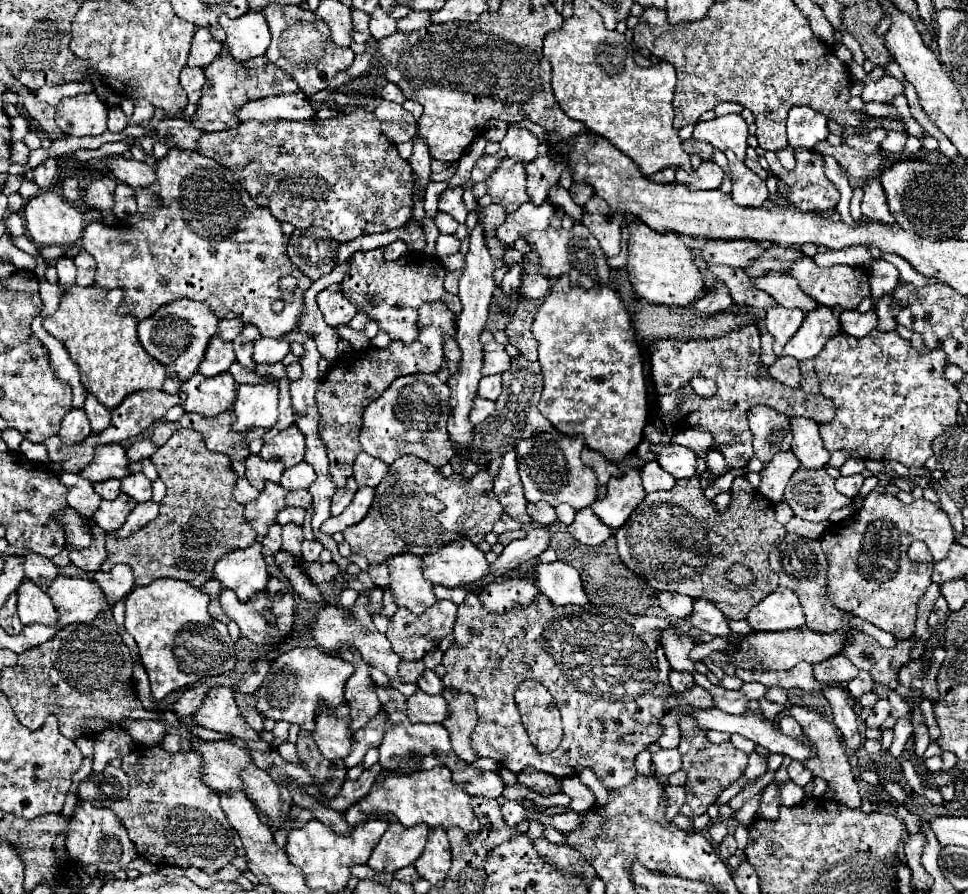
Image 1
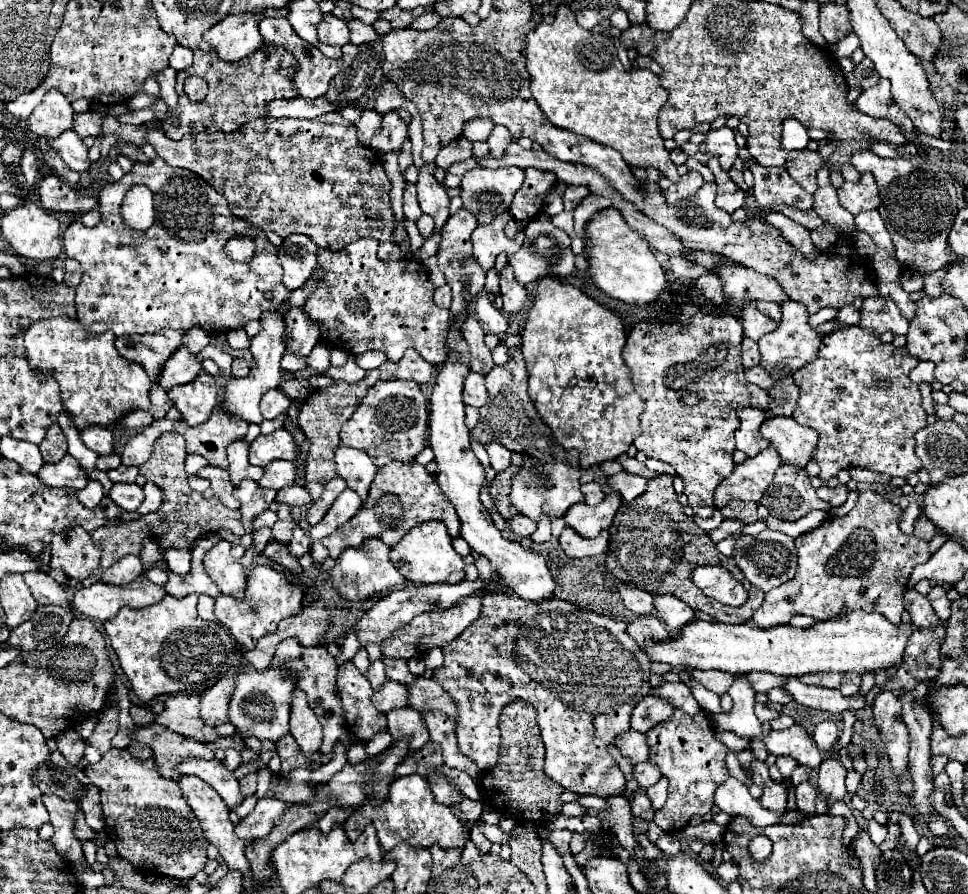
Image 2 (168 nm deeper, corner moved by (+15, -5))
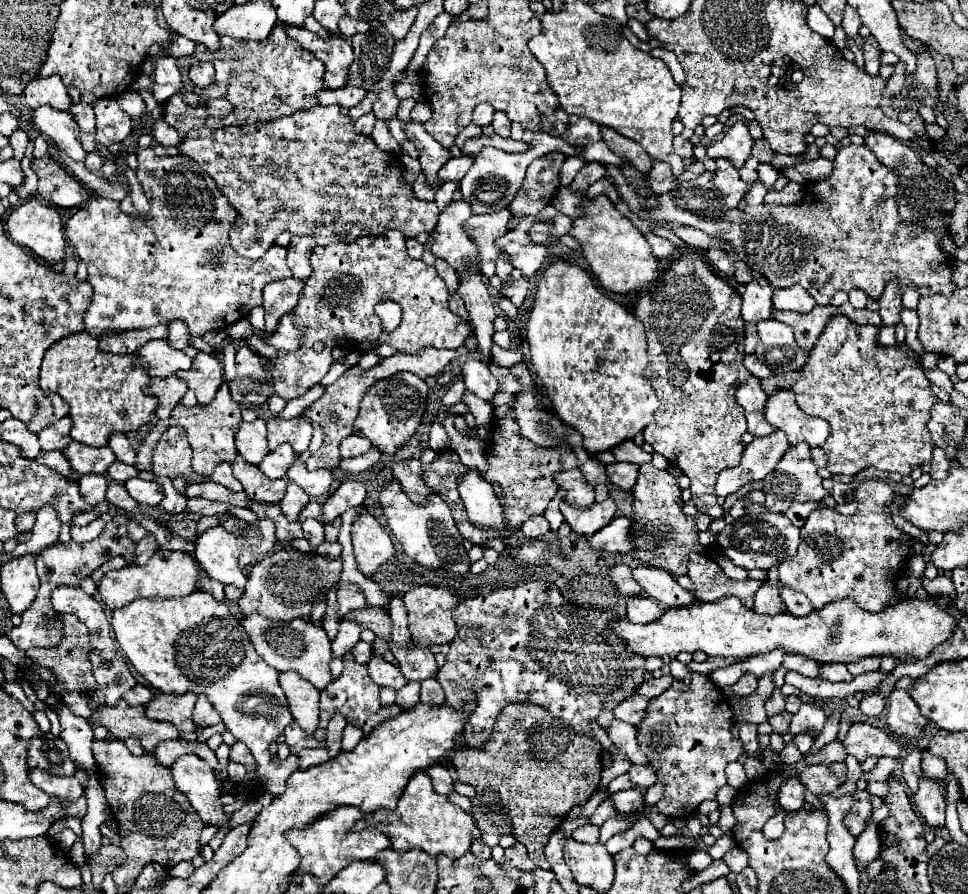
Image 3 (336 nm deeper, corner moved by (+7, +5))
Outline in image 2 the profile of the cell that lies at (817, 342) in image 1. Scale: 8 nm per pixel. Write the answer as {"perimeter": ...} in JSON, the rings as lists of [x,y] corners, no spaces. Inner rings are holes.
{"perimeter":[[[789,300],[780,305],[782,319],[780,326],[772,332],[772,334],[764,334],[758,340],[758,348],[760,348],[760,366],[772,374],[774,380],[782,380],[786,376],[792,376],[796,370],[800,370],[802,366],[806,366],[808,362],[812,362],[818,354],[818,346],[820,346],[820,338],[814,332],[814,328],[810,328],[809,313],[804,304]],[[798,314],[804,314],[804,320],[798,320]]]}

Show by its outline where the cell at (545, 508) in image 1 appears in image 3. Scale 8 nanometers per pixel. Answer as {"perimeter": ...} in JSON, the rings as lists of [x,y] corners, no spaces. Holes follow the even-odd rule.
{"perimeter":[[[530,516],[524,524],[522,524],[522,534],[526,538],[544,538],[550,532],[550,526],[546,522],[544,516]]]}

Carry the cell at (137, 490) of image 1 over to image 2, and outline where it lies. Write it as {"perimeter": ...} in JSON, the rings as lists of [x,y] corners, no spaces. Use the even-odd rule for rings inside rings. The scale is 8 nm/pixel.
{"perimeter":[[[114,484],[110,490],[110,498],[126,512],[138,510],[144,500],[144,492],[138,484]]]}

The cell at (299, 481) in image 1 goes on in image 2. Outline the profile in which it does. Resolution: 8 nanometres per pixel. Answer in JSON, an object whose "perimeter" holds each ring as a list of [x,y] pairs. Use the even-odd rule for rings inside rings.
{"perimeter":[[[280,460],[280,462],[272,462],[268,468],[264,468],[264,476],[260,478],[258,484],[260,484],[262,488],[280,490],[280,488],[288,486],[288,482],[294,482],[294,478],[296,478],[294,462]]]}

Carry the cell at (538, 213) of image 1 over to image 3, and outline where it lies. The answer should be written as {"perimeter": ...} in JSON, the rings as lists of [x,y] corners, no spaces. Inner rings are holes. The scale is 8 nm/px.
{"perimeter":[[[504,208],[492,214],[472,216],[464,224],[464,228],[468,230],[468,236],[478,244],[480,272],[486,278],[494,276],[494,264],[496,264],[496,258],[500,256],[500,250],[496,248],[496,238],[508,232],[508,220],[510,220],[510,212],[508,208]]]}

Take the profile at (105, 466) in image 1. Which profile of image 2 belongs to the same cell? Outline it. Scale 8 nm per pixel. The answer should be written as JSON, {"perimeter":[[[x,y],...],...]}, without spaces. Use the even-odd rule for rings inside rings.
{"perimeter":[[[66,454],[56,464],[44,464],[36,476],[46,486],[56,486],[56,488],[80,490],[80,488],[84,488],[88,484],[88,476],[82,472],[76,458],[72,458],[70,454]]]}

